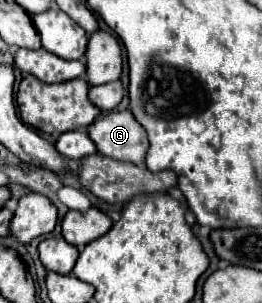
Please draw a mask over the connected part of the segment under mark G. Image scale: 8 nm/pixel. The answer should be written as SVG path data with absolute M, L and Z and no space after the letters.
M131 110L109 112L97 118L89 128L89 138L95 142L97 152L133 164L143 164L149 150L145 128L135 120Z

